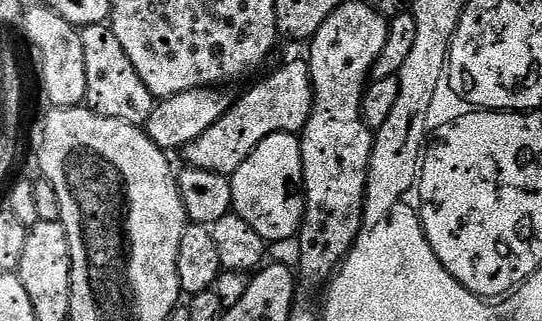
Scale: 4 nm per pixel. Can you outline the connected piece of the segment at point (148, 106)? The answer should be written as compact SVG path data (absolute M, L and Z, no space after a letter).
M103 24L83 26L80 33L84 48L85 105L105 118L145 127L154 111L156 99L152 92L148 92L144 80L140 80L136 68L132 68L132 60L128 60L128 52L124 52L120 40L116 40L116 32Z

